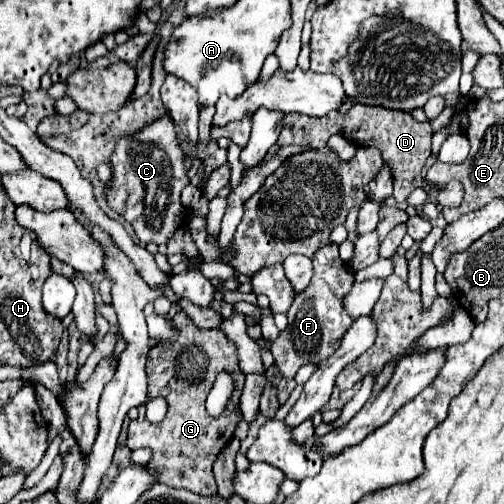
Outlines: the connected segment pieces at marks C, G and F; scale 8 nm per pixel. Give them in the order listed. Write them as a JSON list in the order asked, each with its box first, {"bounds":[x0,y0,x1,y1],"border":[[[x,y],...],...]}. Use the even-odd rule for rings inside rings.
[{"bounds":[108,118,188,244],"border":[[[170,118],[156,120],[138,134],[122,138],[112,154],[114,178],[108,184],[108,202],[132,224],[144,244],[164,244],[180,226],[180,216],[186,210],[180,202],[180,192],[188,184],[182,160],[184,152],[176,140],[174,122]]]},{"bounds":[128,312,244,494],"border":[[[176,312],[174,322],[180,328],[180,336],[178,340],[170,346],[170,348],[152,348],[148,354],[148,364],[146,364],[146,374],[148,374],[148,398],[156,398],[156,396],[164,396],[170,402],[170,410],[166,414],[166,418],[160,424],[150,424],[144,416],[144,406],[138,406],[138,418],[130,422],[128,426],[128,448],[136,450],[140,446],[148,446],[152,450],[152,460],[146,468],[154,468],[154,472],[158,472],[158,482],[166,484],[166,486],[174,486],[174,488],[186,488],[190,492],[196,494],[214,494],[216,492],[216,480],[212,474],[212,464],[216,460],[216,456],[220,454],[220,450],[232,440],[234,430],[238,426],[238,422],[242,420],[242,412],[240,412],[240,394],[242,394],[242,386],[244,386],[244,374],[238,368],[238,350],[234,348],[234,344],[230,344],[230,340],[226,340],[222,330],[202,330],[202,328],[194,328],[194,324],[190,324],[190,318],[184,312]],[[222,370],[230,370],[234,374],[234,380],[238,382],[238,406],[236,408],[228,408],[228,412],[224,412],[218,420],[210,418],[204,410],[204,400],[214,384],[214,378],[218,372]]]},{"bounds":[272,244,354,378],"border":[[[328,244],[326,248],[320,248],[312,256],[312,262],[314,262],[314,276],[306,286],[306,290],[302,290],[294,298],[294,304],[288,310],[288,328],[280,332],[280,336],[272,342],[272,354],[284,378],[294,378],[296,370],[304,364],[320,364],[324,358],[328,358],[336,350],[344,332],[354,322],[350,320],[346,308],[342,308],[342,296],[346,296],[346,292],[350,292],[350,288],[354,286],[354,274],[346,268],[342,258],[338,256],[338,246]]]}]

